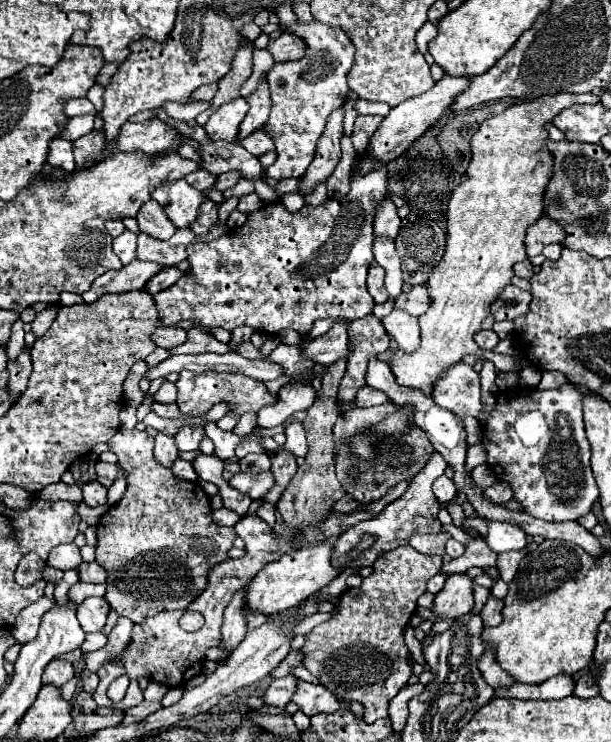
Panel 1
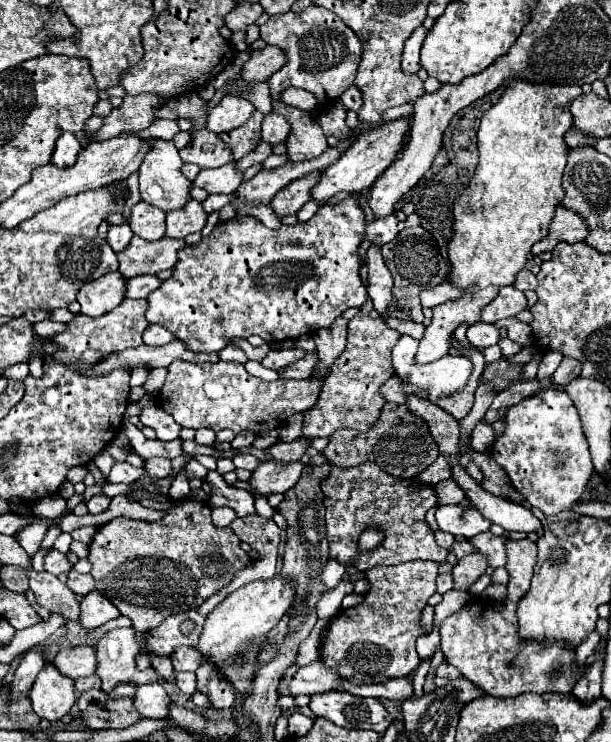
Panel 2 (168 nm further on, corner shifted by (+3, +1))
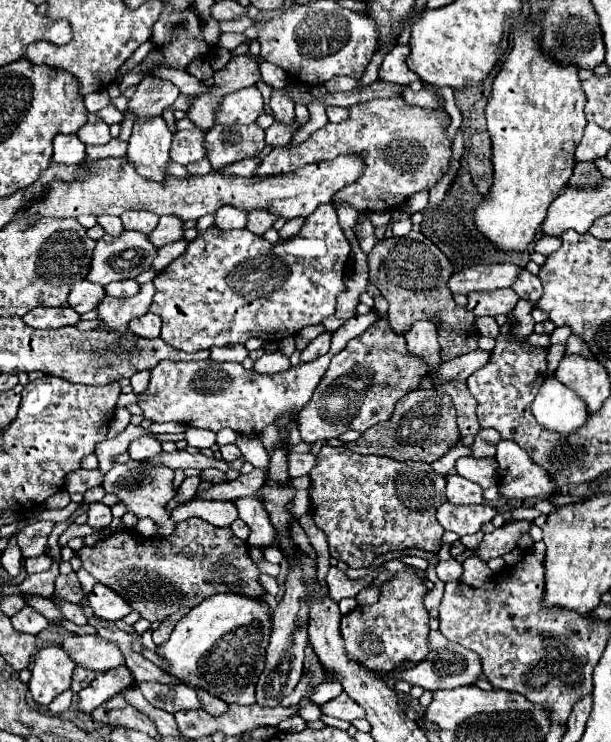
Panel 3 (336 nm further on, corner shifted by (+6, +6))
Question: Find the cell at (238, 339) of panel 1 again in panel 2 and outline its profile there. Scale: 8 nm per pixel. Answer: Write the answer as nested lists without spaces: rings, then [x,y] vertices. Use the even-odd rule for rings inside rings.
[[[228,344],[226,348],[220,350],[220,360],[226,360],[226,362],[242,362],[242,364],[246,364],[248,358],[246,358],[246,354],[242,352],[242,348]]]

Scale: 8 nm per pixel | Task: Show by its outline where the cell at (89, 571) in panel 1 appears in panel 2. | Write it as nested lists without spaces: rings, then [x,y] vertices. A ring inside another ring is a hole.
[[[74,568],[68,572],[68,588],[74,592],[74,594],[80,594],[80,596],[86,596],[88,592],[94,590],[94,580],[92,580],[92,574],[80,574],[76,572]]]

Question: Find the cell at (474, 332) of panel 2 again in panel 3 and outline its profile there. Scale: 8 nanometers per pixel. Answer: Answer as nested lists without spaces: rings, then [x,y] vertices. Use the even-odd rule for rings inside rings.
[[[483,317],[483,319],[477,319],[477,329],[483,337],[497,337],[499,335],[499,325],[493,317]]]

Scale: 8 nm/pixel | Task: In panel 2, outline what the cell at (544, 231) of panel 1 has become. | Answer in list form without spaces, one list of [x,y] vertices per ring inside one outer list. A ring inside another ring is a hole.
[[[558,206],[554,212],[554,218],[550,222],[546,238],[542,238],[540,242],[536,242],[532,246],[532,254],[538,256],[540,252],[546,252],[546,250],[552,252],[558,242],[574,244],[574,242],[584,240],[586,236],[588,236],[588,228],[586,228],[584,220],[576,212],[572,212],[564,206]]]

